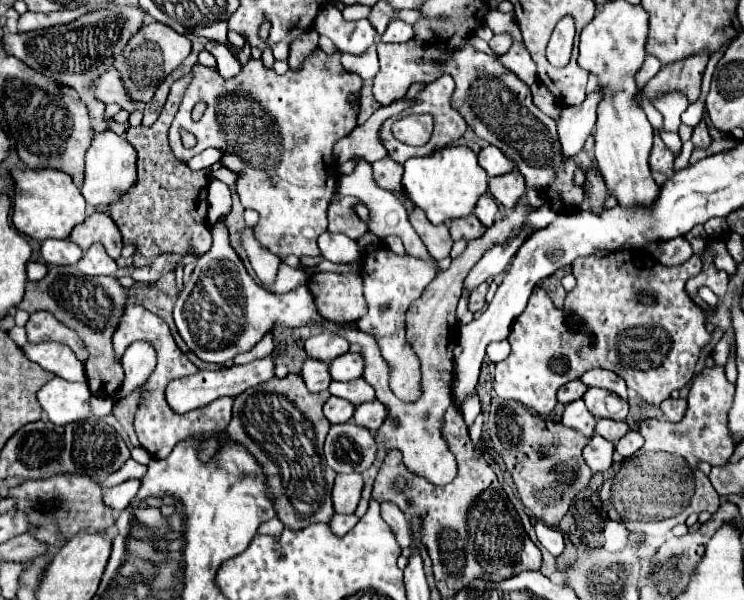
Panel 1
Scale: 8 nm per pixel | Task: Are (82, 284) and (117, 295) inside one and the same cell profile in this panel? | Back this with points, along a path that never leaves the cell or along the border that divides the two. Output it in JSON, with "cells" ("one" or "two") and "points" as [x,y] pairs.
{"cells":"one","points":[[111,283]]}

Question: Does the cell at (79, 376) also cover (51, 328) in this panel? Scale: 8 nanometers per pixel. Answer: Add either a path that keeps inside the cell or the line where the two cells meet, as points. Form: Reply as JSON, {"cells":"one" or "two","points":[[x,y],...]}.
{"cells":"two","points":[[29,342],[39,344],[50,340],[67,345],[74,351],[76,357],[83,362]]}

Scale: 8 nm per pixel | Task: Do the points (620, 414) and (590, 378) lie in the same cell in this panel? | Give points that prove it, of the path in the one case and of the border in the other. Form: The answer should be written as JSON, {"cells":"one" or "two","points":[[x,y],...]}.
{"cells":"two","points":[[589,388],[597,387],[600,389],[607,389],[608,391],[612,391],[612,393],[615,393],[617,396],[622,397],[622,399],[628,400]]}

